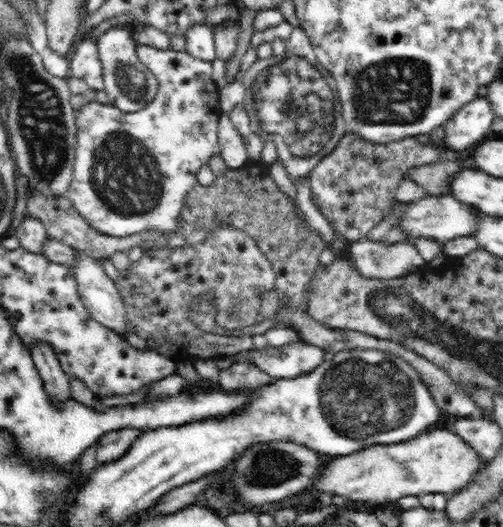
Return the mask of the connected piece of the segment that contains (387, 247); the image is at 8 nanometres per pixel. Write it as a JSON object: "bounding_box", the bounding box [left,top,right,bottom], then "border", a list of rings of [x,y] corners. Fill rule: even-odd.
{"bounding_box":[346,225,427,280],"border":[[[395,225],[389,230],[384,240],[371,241],[365,238],[363,241],[349,241],[350,245],[346,252],[352,265],[357,268],[364,278],[379,280],[399,278],[427,264],[416,246],[406,241],[407,235],[399,226]]]}

